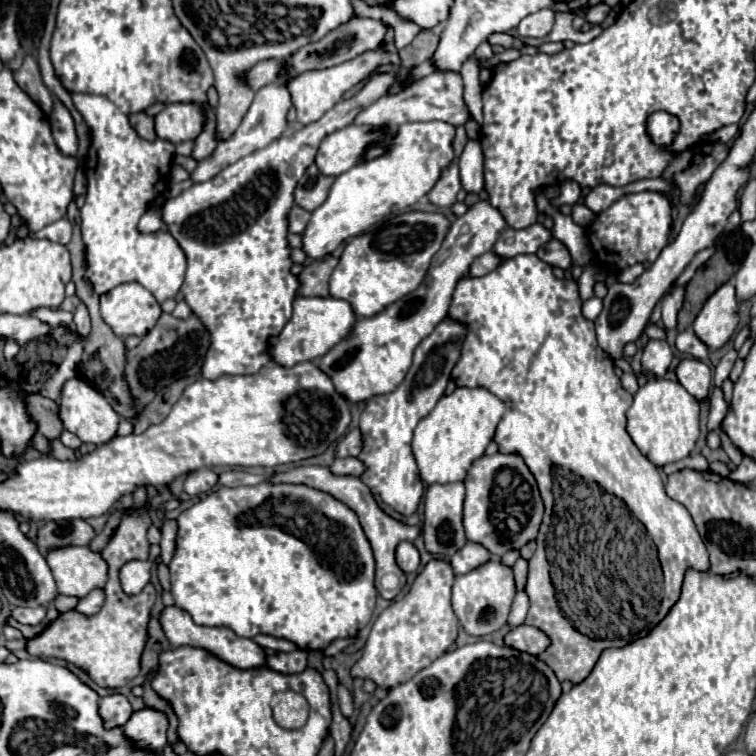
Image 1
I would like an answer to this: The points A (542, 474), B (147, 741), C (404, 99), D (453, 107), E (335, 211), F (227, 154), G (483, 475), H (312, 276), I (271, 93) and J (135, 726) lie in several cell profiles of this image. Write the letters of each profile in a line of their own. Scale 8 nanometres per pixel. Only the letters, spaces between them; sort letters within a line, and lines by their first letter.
A
B J
C D
E
F I
G
H

